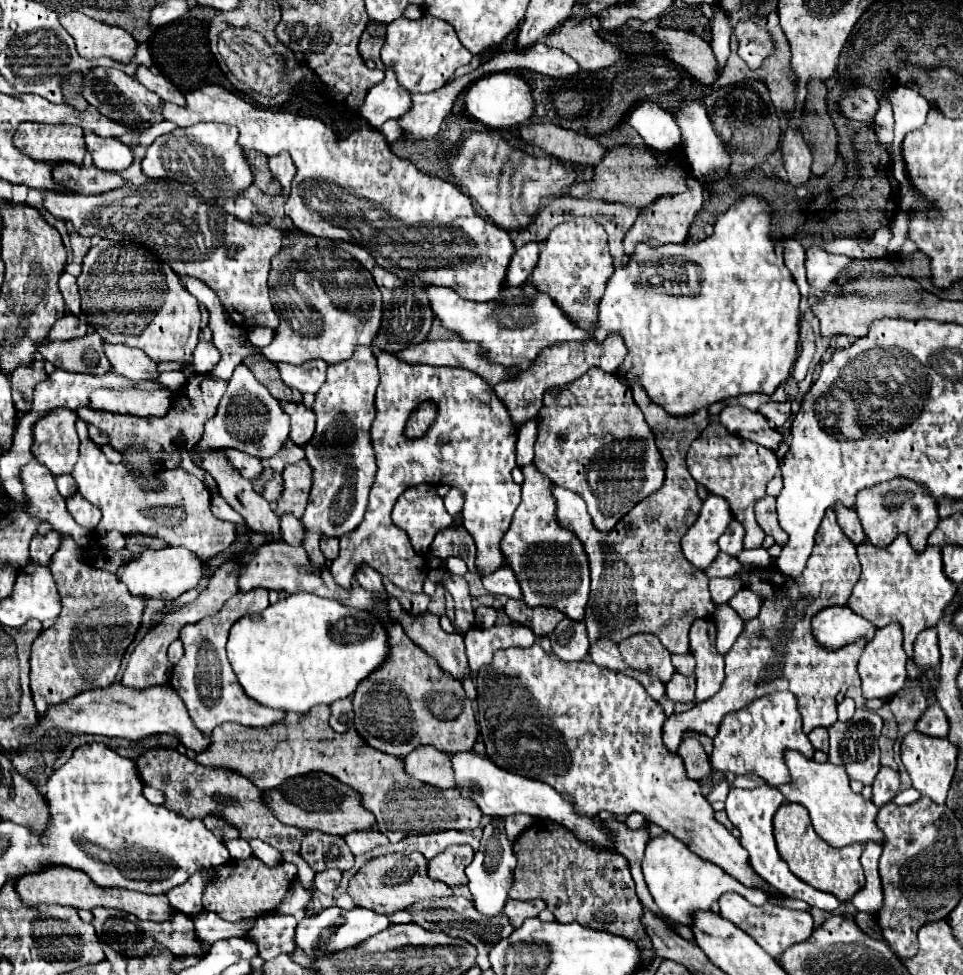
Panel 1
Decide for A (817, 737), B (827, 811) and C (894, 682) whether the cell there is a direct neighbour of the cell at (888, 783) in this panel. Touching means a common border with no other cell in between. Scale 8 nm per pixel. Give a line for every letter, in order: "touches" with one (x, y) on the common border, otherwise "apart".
A: apart
B: touches (874, 803)
C: apart

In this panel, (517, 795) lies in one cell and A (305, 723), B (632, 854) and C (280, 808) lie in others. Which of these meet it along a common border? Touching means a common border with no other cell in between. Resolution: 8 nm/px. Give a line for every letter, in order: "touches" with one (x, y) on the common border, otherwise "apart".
A: touches (470, 800)
B: touches (610, 834)
C: apart

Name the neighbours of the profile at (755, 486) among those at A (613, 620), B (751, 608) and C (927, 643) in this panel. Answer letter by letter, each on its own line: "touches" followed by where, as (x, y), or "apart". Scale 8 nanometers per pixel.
A: touches (686, 453)
B: apart
C: apart

